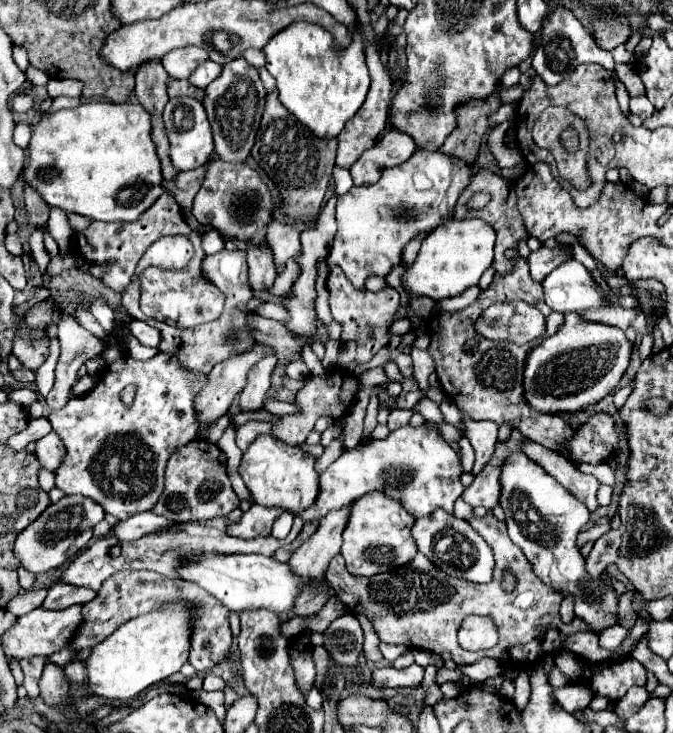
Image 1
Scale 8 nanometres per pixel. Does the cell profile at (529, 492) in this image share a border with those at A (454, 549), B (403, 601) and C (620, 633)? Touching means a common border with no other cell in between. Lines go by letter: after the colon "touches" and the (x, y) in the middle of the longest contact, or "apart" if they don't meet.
A: apart
B: touches (530, 562)
C: touches (606, 627)

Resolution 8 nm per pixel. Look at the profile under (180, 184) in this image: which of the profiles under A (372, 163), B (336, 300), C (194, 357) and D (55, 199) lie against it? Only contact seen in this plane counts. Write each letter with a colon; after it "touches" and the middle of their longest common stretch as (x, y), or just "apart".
A: apart
B: apart
C: apart
D: touches (162, 186)

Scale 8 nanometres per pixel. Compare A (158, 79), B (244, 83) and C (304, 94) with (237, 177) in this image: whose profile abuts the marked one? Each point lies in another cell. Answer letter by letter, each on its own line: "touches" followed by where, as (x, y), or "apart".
A: apart
B: touches (230, 161)
C: apart

